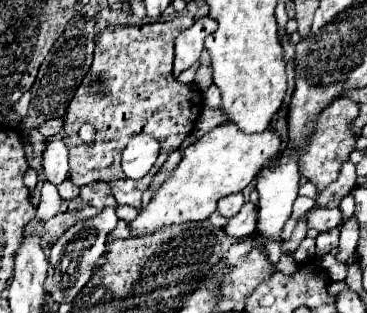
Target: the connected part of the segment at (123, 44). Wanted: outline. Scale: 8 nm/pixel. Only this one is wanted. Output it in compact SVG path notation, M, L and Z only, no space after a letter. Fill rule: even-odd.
M178 16L170 22L116 26L98 36L94 62L64 116L64 142L70 150L70 180L76 186L104 180L110 184L118 204L140 208L148 182L126 178L120 168L122 150L132 136L152 134L162 148L156 164L162 164L168 152L176 150L192 132L202 110L200 90L190 84L180 84L172 76L172 44L178 34L192 24L194 18ZM82 124L90 124L96 130L94 140L88 144L78 138Z

